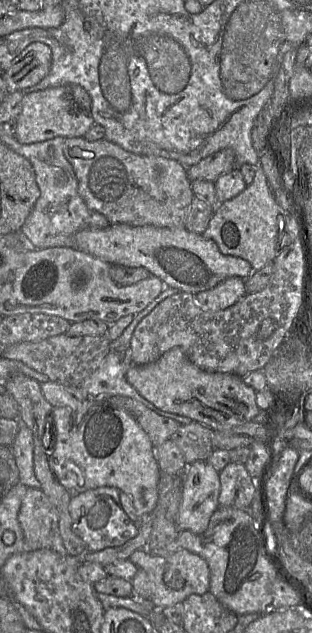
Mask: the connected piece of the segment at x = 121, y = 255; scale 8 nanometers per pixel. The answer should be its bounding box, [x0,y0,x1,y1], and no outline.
[74,224,253,295]

